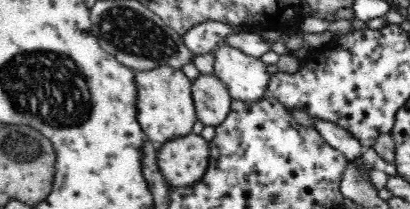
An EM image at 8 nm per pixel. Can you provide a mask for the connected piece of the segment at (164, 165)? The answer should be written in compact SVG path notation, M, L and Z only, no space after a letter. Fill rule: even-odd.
M201 134L184 135L157 148L157 164L171 187L187 187L201 181L209 165L208 142Z

